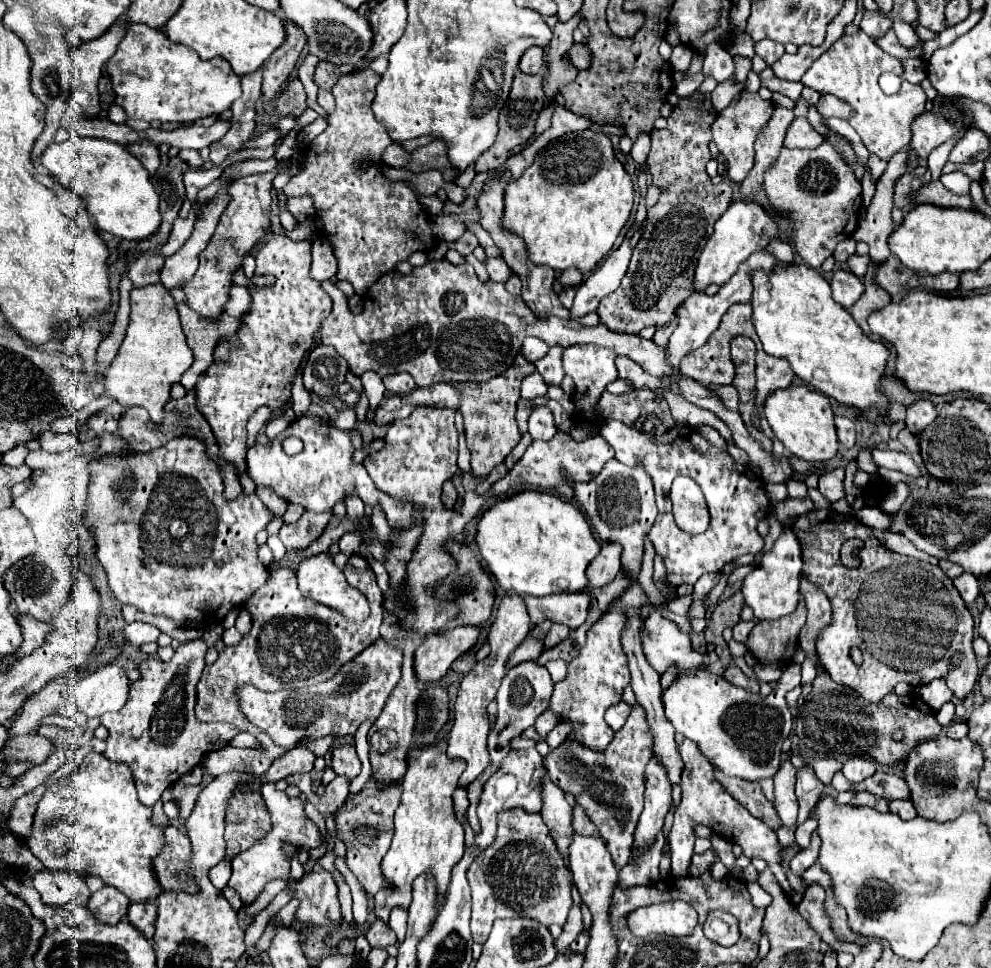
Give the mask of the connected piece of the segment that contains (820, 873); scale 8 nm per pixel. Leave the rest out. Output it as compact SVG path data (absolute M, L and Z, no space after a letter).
M816 862L816 864L812 864L806 872L804 872L804 876L802 876L803 881L807 882L807 886L812 883L818 883L824 890L826 890L826 894L828 896L832 896L834 898L834 892L832 892L832 888L830 888L830 876L826 876L826 872L824 872L824 868Z

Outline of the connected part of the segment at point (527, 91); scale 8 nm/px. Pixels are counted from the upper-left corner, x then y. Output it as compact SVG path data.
M516 72L514 74L514 82L512 82L512 90L510 90L510 96L506 100L506 106L500 110L500 120L498 120L498 138L494 142L494 146L490 150L486 150L474 170L476 174L482 174L482 172L490 172L494 170L496 166L502 166L508 158L510 158L510 150L514 146L520 146L524 144L526 140L532 138L534 134L534 124L536 124L536 118L540 114L540 110L544 108L544 90L542 90L542 74L524 74L524 72Z

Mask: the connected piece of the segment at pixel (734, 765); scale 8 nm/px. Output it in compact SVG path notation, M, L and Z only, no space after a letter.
M794 662L786 668L768 698L734 686L726 678L710 674L708 670L698 670L698 674L686 674L674 680L672 686L664 690L662 700L666 718L676 732L690 738L712 766L726 776L758 782L772 778L780 768L782 742L792 728L792 714L784 696L796 686L800 686L800 664Z

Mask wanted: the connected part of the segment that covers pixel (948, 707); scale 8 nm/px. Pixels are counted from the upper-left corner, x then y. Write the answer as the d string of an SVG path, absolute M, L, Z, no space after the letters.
M952 702L944 704L944 706L936 712L936 720L938 720L940 726L948 726L948 724L952 722L952 718L954 718L954 704L952 704Z

